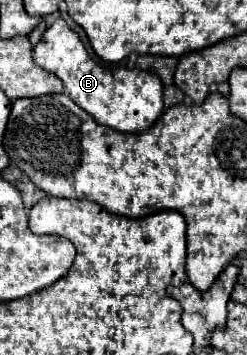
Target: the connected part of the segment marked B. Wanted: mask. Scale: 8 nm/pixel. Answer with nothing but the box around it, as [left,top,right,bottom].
[33,18,163,132]

